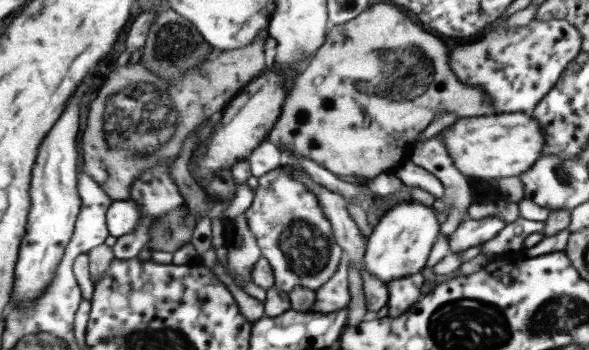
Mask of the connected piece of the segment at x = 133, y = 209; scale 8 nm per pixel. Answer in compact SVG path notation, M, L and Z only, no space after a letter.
M133 200L114 202L108 213L110 235L117 240L123 236L134 234L140 227L142 209Z

